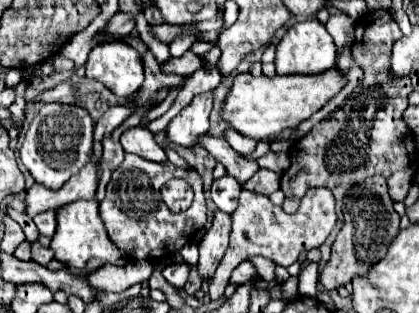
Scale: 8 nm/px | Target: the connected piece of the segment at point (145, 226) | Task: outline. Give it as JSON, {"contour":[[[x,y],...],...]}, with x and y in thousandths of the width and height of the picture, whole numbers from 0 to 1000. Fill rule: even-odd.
{"contour":[[[301,492],[296,518],[267,556],[267,575],[253,601],[253,633],[239,652],[239,696],[248,703],[263,767],[305,824],[382,831],[396,818],[415,818],[492,716],[492,645],[487,645],[487,613],[482,613],[482,569],[473,562],[468,543],[434,543],[434,537],[415,537],[406,518],[372,524],[372,518],[344,511],[325,492]],[[411,569],[439,569],[463,607],[458,658],[430,684],[406,677],[382,626],[382,601]],[[296,581],[315,581],[320,607],[310,607],[305,594],[291,607]]]}

